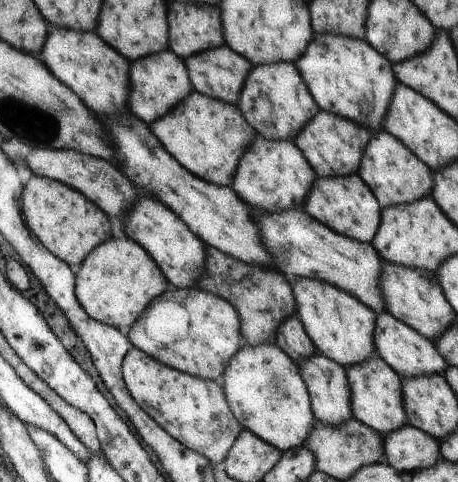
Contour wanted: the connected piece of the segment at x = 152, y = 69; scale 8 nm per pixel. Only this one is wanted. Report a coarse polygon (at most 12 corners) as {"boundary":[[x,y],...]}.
{"boundary":[[172,50],[131,61],[128,106],[148,125],[195,90]]}

